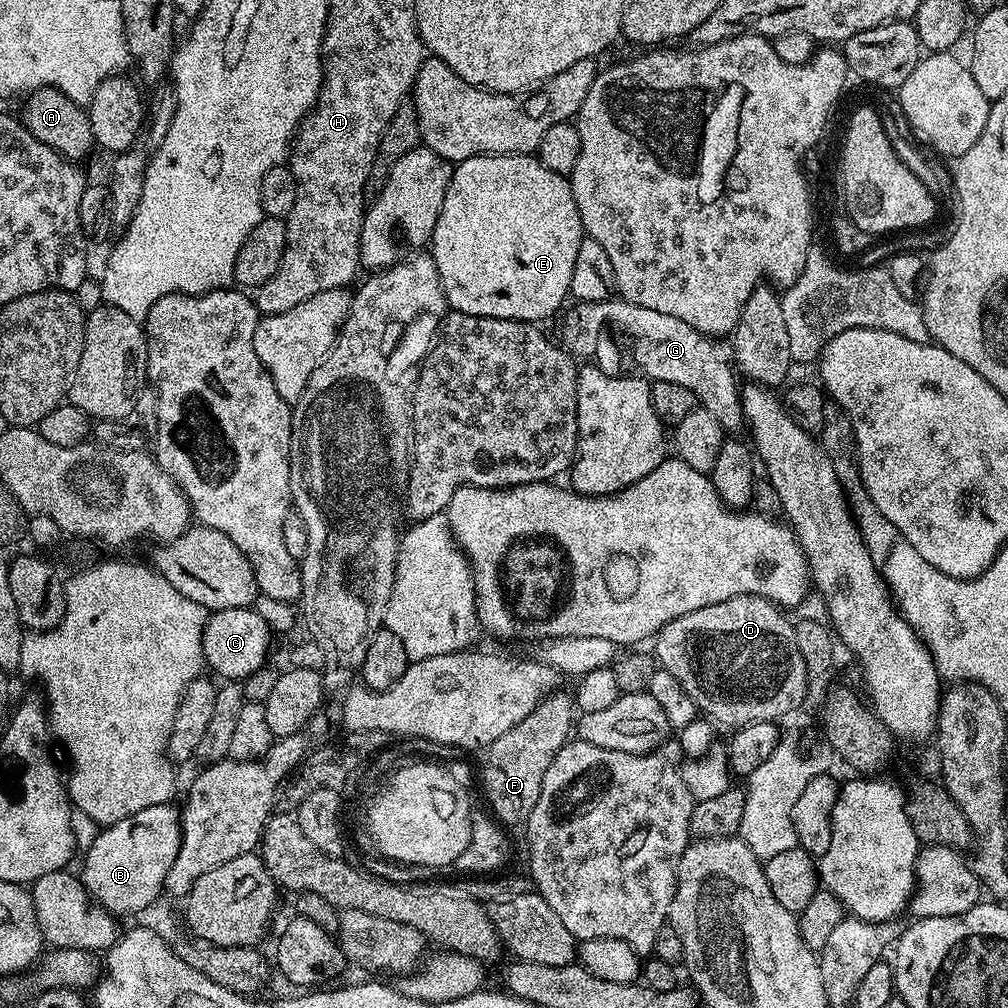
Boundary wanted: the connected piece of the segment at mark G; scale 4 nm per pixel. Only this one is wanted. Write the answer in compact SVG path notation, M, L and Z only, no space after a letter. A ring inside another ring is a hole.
M612 296L607 300L599 300L598 303L586 303L577 301L563 313L563 320L560 326L559 341L564 350L575 359L588 360L593 357L593 340L598 334L605 331L608 322L616 324L622 328L632 340L632 358L636 362L638 369L649 381L662 381L677 383L678 386L685 386L692 394L696 396L697 403L714 414L714 418L726 432L742 428L745 425L744 411L741 408L740 382L737 382L737 373L733 365L725 358L720 356L713 339L704 336L694 330L686 322L673 318L670 314L659 313L658 310L649 310L644 306L638 306L625 300L621 296Z

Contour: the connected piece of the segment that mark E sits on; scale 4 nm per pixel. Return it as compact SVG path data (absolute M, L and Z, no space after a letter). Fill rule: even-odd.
M532 154L475 156L459 161L453 167L450 186L446 190L446 198L442 198L442 210L438 214L438 222L434 226L434 234L430 241L430 249L432 248L430 259L438 266L438 274L444 287L444 296L448 299L448 307L451 311L471 316L502 318L503 320L544 322L540 320L554 315L556 311L559 313L565 307L564 299L569 299L572 290L572 275L574 274L574 258L578 258L578 246L584 239L586 239L586 233L580 221L578 206L574 202L572 186L565 177L550 170Z

